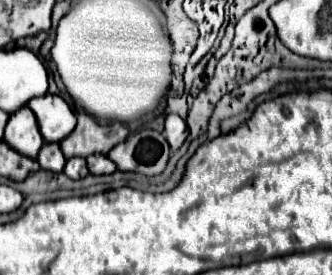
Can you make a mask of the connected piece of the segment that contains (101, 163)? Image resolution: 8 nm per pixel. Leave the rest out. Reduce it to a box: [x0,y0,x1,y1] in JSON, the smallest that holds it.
[86,155,116,175]

